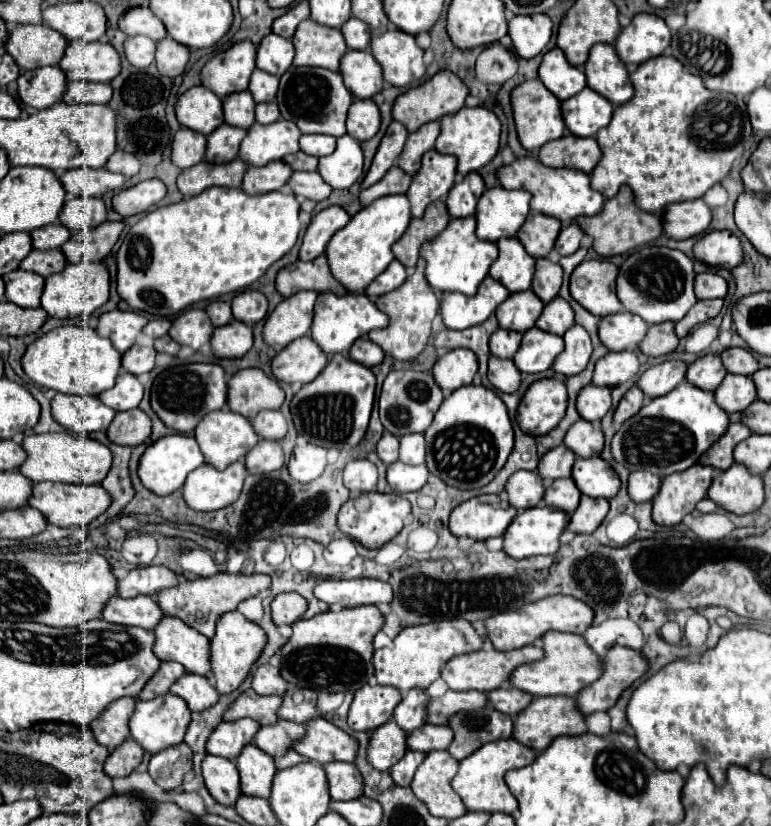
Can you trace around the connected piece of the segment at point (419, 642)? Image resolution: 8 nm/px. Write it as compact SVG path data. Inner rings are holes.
M441 620L421 626L409 626L399 632L391 646L375 650L373 656L375 678L381 686L393 686L401 694L405 694L411 688L425 690L429 688L431 682L439 678L439 672L447 660L451 660L457 654L479 650L481 644L483 644L481 636L467 620Z

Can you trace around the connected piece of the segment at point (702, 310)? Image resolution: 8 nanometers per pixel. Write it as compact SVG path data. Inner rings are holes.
M699 300L691 312L687 312L687 316L683 320L679 320L675 324L675 332L679 338L687 336L697 324L707 322L709 318L715 318L723 308L723 300Z

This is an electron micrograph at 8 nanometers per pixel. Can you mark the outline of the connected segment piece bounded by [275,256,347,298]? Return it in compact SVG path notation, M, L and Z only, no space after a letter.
M319 256L311 262L293 262L289 266L285 266L279 274L277 274L277 292L283 298L293 296L299 290L315 290L315 292L335 292L335 294L343 294L347 292L347 288L343 284L339 284L331 270L329 270L329 262L325 256Z

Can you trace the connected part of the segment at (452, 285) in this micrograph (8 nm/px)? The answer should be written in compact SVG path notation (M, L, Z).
M475 216L453 218L449 226L421 250L421 256L427 260L427 282L431 288L441 292L461 292L465 296L475 296L479 284L489 274L491 264L497 260L499 250L495 242L485 242L475 236Z

